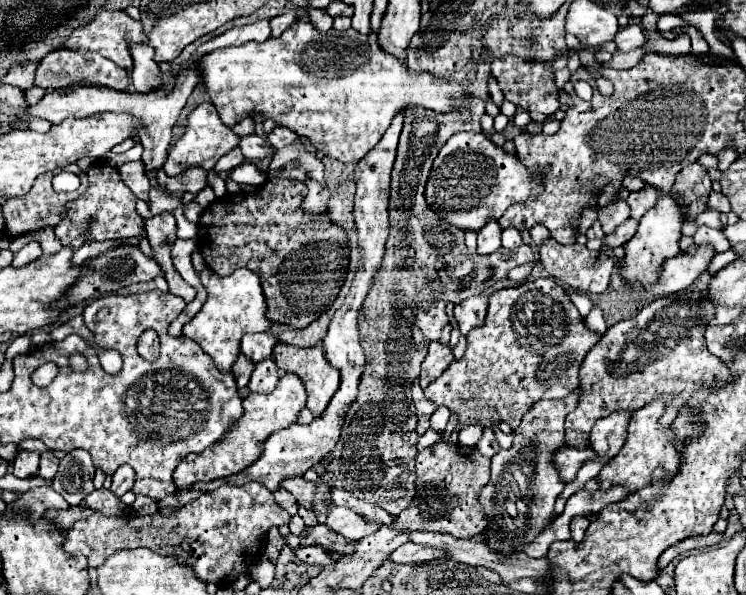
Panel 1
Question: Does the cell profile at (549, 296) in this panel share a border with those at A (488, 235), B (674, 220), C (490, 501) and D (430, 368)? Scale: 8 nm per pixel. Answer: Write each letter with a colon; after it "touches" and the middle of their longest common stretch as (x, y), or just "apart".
A: apart
B: apart
C: touches (543, 398)
D: touches (439, 375)

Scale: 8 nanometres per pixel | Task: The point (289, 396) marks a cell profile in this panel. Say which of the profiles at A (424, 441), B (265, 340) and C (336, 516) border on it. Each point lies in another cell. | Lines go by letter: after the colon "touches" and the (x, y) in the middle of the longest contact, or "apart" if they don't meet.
A: apart
B: apart
C: apart

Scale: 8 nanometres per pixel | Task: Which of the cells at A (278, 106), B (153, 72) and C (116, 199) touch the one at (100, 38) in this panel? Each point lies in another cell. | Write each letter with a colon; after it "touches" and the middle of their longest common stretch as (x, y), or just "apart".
A: apart
B: touches (129, 51)
C: apart

